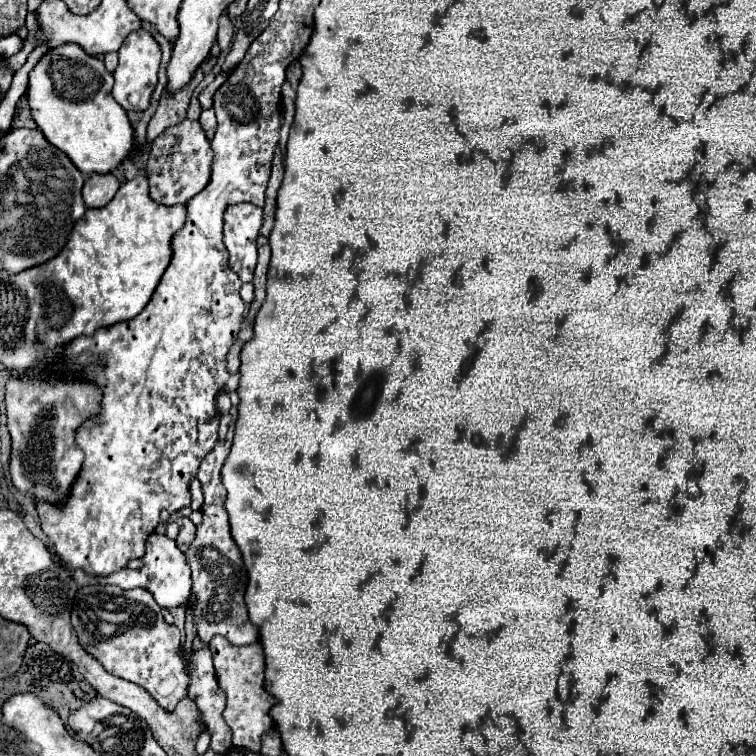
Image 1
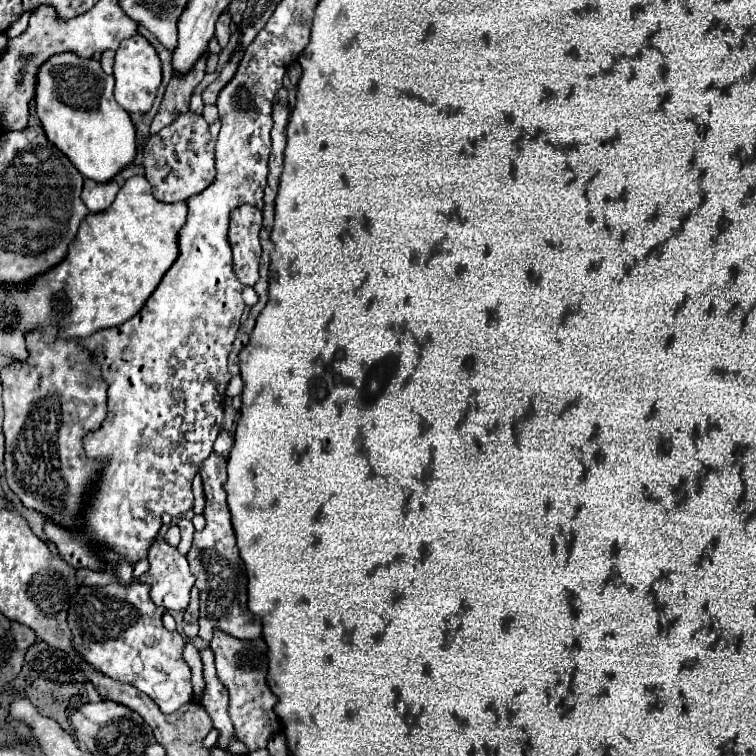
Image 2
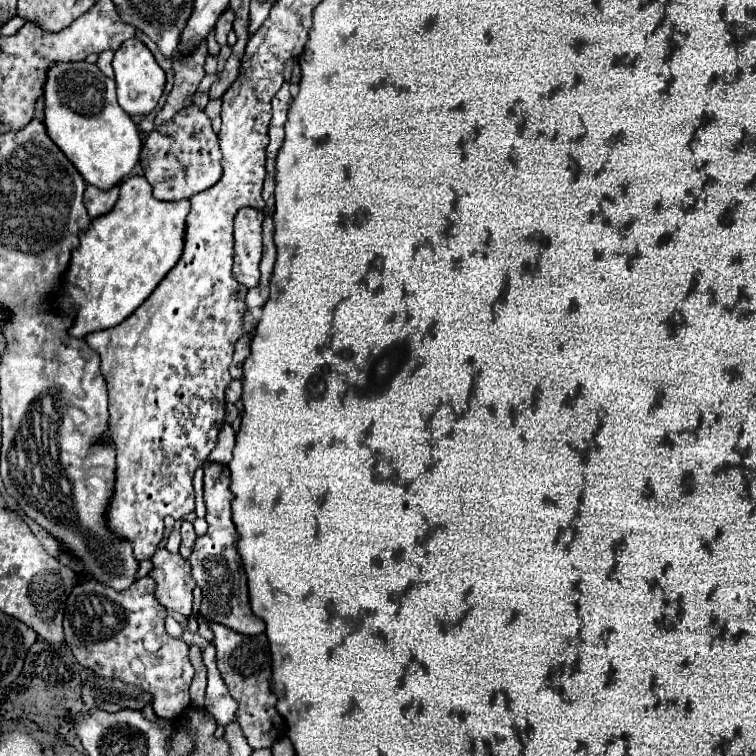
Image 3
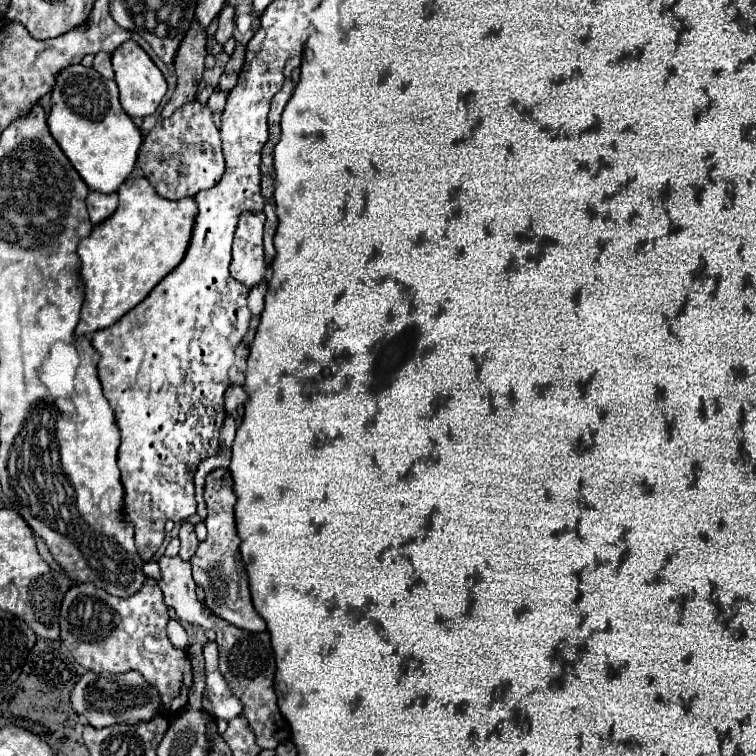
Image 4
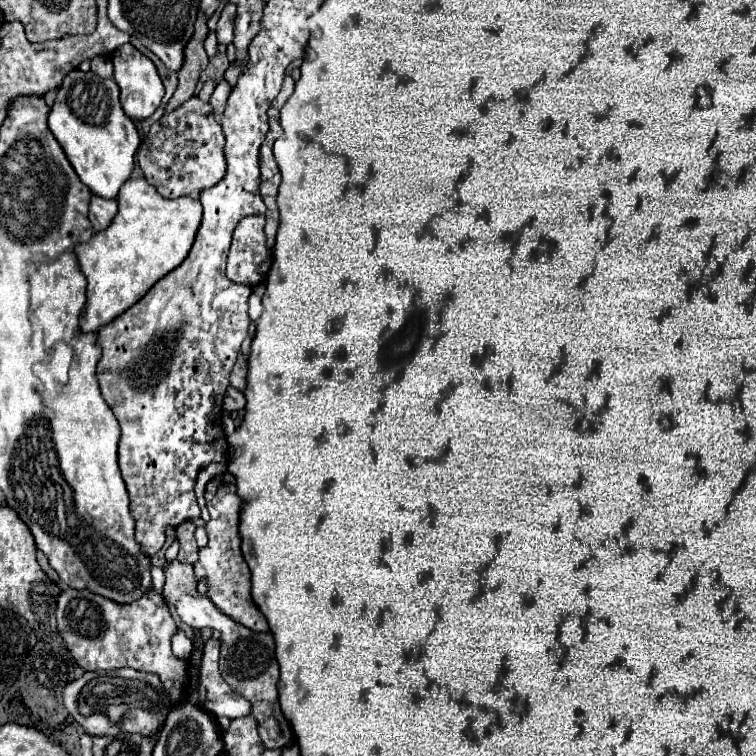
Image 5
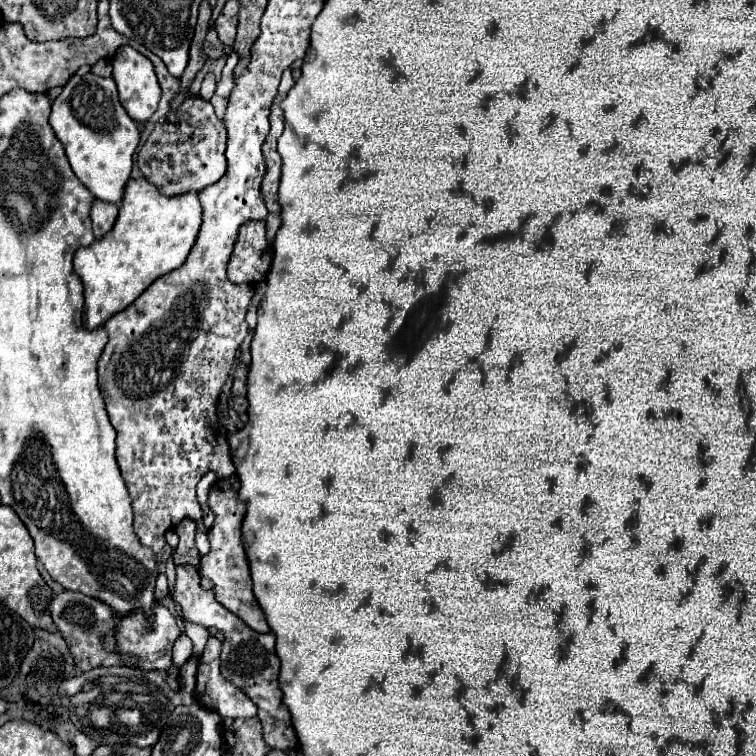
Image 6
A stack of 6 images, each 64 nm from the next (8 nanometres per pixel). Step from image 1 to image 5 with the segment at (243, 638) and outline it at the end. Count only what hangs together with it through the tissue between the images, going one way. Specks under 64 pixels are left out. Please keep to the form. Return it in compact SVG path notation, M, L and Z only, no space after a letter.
M222 472L214 476L206 486L206 506L210 512L210 520L206 522L208 532L208 544L200 548L200 558L194 564L194 576L196 580L208 582L208 598L214 602L214 606L224 612L234 622L254 630L254 632L266 632L268 624L262 612L256 608L250 596L250 570L242 558L240 552L240 534L238 534L238 512L242 508L242 500L236 494L236 482L230 472Z

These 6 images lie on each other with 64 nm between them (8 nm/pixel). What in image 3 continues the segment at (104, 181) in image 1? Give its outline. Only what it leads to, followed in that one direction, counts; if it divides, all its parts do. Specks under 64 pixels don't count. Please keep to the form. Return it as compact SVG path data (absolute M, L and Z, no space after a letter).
M88 184L84 190L84 204L88 208L90 218L96 218L96 216L110 212L116 198L118 198L118 186L110 188L110 190L100 190L100 188Z

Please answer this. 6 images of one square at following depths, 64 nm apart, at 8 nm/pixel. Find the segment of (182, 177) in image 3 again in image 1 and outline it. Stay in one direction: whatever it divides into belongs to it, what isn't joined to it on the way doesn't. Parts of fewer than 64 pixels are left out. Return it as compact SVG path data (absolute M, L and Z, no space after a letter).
M184 120L178 126L164 130L156 138L156 142L152 142L152 150L146 164L152 200L164 206L186 204L208 184L210 164L212 164L212 148L198 122Z

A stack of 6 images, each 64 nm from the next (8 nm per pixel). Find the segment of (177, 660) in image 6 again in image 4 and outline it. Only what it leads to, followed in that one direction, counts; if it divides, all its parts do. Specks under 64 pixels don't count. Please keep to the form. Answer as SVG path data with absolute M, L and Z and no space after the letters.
M170 618L166 630L168 630L168 638L170 638L170 641L174 646L176 646L176 648L187 650L188 636L186 636L186 632L184 632L184 628L182 628L182 624L180 624L178 620Z

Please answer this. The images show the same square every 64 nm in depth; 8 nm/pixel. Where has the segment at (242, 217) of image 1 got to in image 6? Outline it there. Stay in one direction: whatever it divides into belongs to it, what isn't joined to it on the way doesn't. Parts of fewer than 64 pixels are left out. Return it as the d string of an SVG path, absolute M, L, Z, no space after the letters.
M250 220L240 226L234 252L228 262L228 280L234 284L258 284L266 278L272 264L262 220Z

